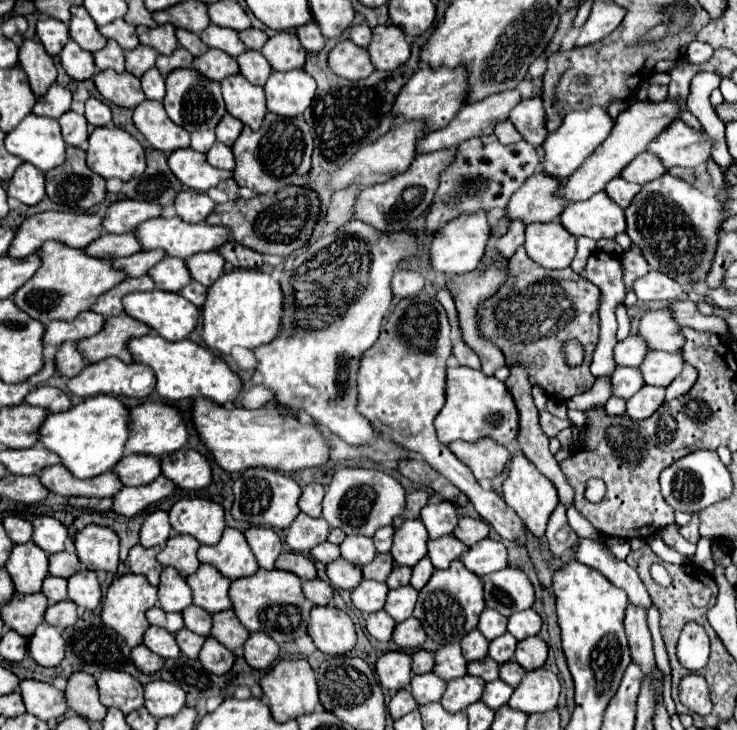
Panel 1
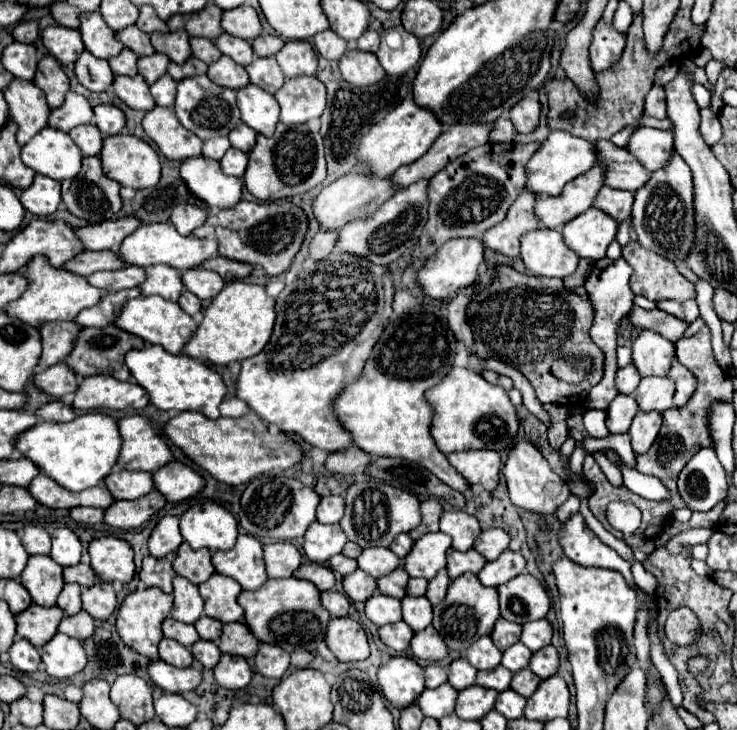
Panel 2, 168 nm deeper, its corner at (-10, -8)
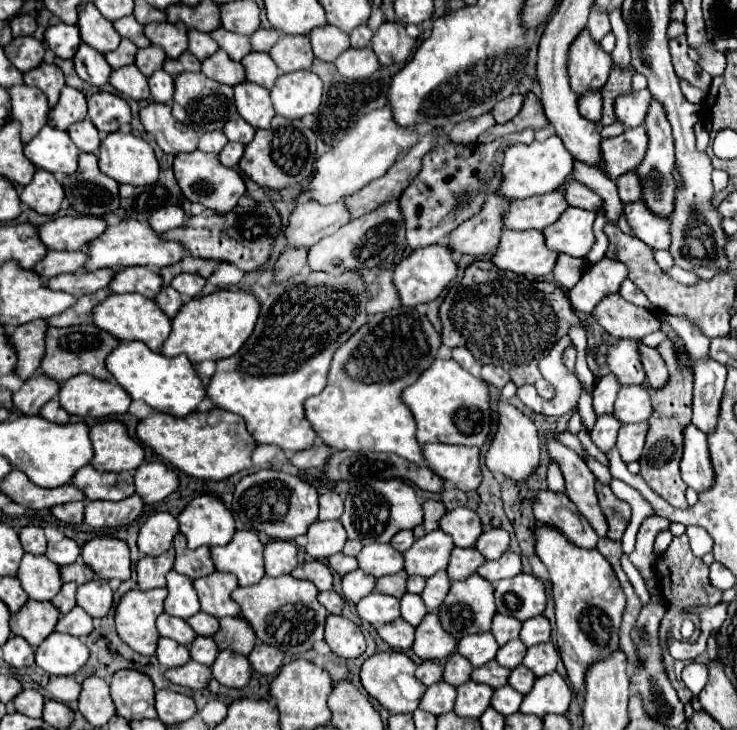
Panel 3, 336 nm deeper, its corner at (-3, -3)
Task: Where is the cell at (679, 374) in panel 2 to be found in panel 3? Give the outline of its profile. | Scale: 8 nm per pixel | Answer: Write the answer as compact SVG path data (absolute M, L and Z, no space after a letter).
M638 343L638 351L640 351L640 361L642 361L648 383L652 387L662 387L668 379L668 371L666 371L666 365L664 365L662 357L658 355L656 349L646 347L644 343Z

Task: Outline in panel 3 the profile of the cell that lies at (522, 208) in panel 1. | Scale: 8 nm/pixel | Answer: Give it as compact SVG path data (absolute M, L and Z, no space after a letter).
M488 195L484 207L480 209L480 215L464 221L460 227L456 227L456 231L452 231L448 237L448 247L454 253L464 255L494 253L504 231L502 215L506 203L510 201L502 199L500 195Z

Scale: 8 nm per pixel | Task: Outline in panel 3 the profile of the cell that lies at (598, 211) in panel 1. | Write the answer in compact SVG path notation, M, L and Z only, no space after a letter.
M568 207L556 223L548 225L542 231L546 237L546 245L556 253L584 257L594 245L594 233L592 233L594 219L596 213L592 211Z

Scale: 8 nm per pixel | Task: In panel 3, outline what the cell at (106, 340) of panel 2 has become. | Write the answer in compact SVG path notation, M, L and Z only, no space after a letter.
M92 323L88 325L72 325L72 327L48 327L46 331L46 337L44 337L44 343L46 343L46 353L40 361L40 369L46 377L62 383L74 375L80 375L80 373L88 373L96 379L108 379L108 381L114 381L114 377L108 373L108 369L104 367L104 361L106 357L110 355L110 351L118 345L118 339L114 339L110 333L94 327Z

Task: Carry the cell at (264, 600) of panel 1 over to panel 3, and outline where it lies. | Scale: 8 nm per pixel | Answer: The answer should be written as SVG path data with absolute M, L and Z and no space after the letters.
M264 575L256 585L238 587L232 593L232 599L242 607L244 619L252 625L256 637L262 643L278 647L288 655L302 655L312 649L316 639L324 637L324 621L328 617L328 611L318 603L316 595L318 589L310 581L294 579L292 575Z

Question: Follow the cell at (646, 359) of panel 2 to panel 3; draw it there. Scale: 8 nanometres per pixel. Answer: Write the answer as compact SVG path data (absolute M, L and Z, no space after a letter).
M620 339L616 345L608 347L606 363L610 373L618 379L622 387L644 383L644 369L638 357L636 339Z

